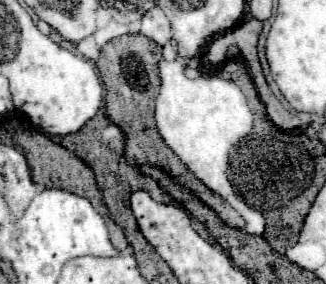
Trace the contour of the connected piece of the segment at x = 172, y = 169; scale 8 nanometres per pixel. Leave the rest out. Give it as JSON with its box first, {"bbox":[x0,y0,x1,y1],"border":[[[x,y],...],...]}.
{"bbox":[96,35,244,229],"border":[[[122,35],[118,39],[112,39],[110,43],[106,43],[102,47],[100,59],[96,61],[98,69],[100,69],[100,77],[104,81],[106,87],[106,113],[108,119],[118,125],[124,135],[126,135],[126,147],[124,147],[124,157],[130,165],[156,165],[160,169],[164,169],[166,173],[170,173],[184,189],[192,191],[202,203],[206,203],[210,209],[214,209],[218,213],[218,217],[236,229],[244,229],[244,219],[216,193],[212,193],[202,181],[198,181],[194,177],[192,171],[188,171],[188,167],[176,157],[176,153],[172,149],[166,147],[166,143],[162,141],[158,129],[156,129],[156,121],[154,121],[154,99],[158,95],[160,89],[160,75],[158,75],[158,61],[162,59],[162,47],[154,41],[150,41],[148,37],[142,35]]]}

